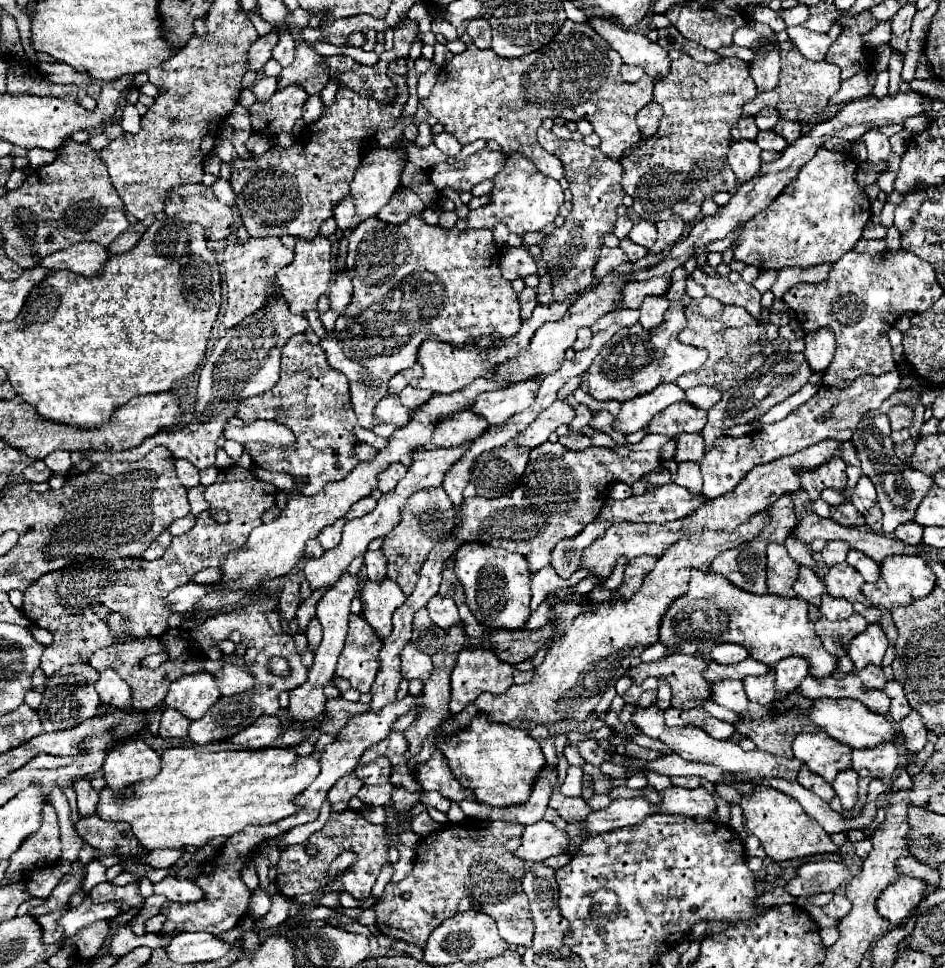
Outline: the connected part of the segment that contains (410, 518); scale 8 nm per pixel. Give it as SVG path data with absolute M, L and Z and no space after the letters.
M443 488L421 490L419 494L415 494L407 500L399 526L395 526L383 538L383 546L381 546L381 552L387 558L387 578L393 580L395 584L399 584L403 594L409 596L415 590L419 568L425 562L431 548L437 546L439 542L443 542L443 538L451 536L451 530L455 524L455 514L457 514L457 510L451 504L451 500Z

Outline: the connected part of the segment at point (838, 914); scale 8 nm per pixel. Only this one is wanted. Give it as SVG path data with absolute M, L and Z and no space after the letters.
M835 894L835 898L823 908L825 910L825 914L827 916L831 916L831 918L843 918L849 910L851 910L851 902L845 898L845 896L841 896L841 894Z

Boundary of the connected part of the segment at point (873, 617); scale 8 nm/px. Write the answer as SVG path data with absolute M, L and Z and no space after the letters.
M853 604L855 606L855 612L859 612L859 614L863 614L865 618L867 618L867 622L879 622L879 618L881 618L881 612L879 612L879 608L873 608L873 606L863 606L863 604Z

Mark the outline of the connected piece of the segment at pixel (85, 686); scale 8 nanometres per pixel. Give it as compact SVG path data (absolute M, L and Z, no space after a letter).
M71 664L61 668L55 676L47 680L47 688L43 692L43 702L37 708L37 714L41 718L41 724L45 732L55 732L55 730L69 730L77 726L79 722L99 714L99 696L95 690L95 682L99 678L99 672L93 670L89 664Z

